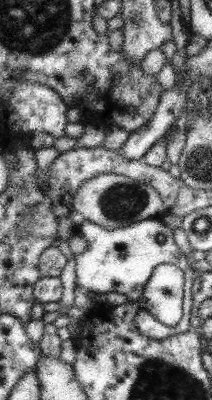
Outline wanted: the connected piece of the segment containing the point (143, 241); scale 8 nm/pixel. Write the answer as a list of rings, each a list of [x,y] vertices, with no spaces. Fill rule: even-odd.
[[[159,218],[142,219],[135,223],[122,225],[115,229],[107,229],[103,225],[85,220],[79,225],[78,233],[87,241],[87,248],[84,252],[75,255],[76,283],[90,293],[121,293],[127,297],[129,302],[137,302],[145,283],[149,279],[153,268],[160,263],[176,265],[183,272],[182,285],[182,314],[178,322],[171,327],[159,323],[146,309],[136,310],[134,324],[145,337],[154,340],[162,340],[166,337],[183,333],[189,329],[189,303],[191,303],[191,281],[195,273],[187,267],[187,259],[179,253],[179,249],[173,243],[173,232],[167,229]]]

